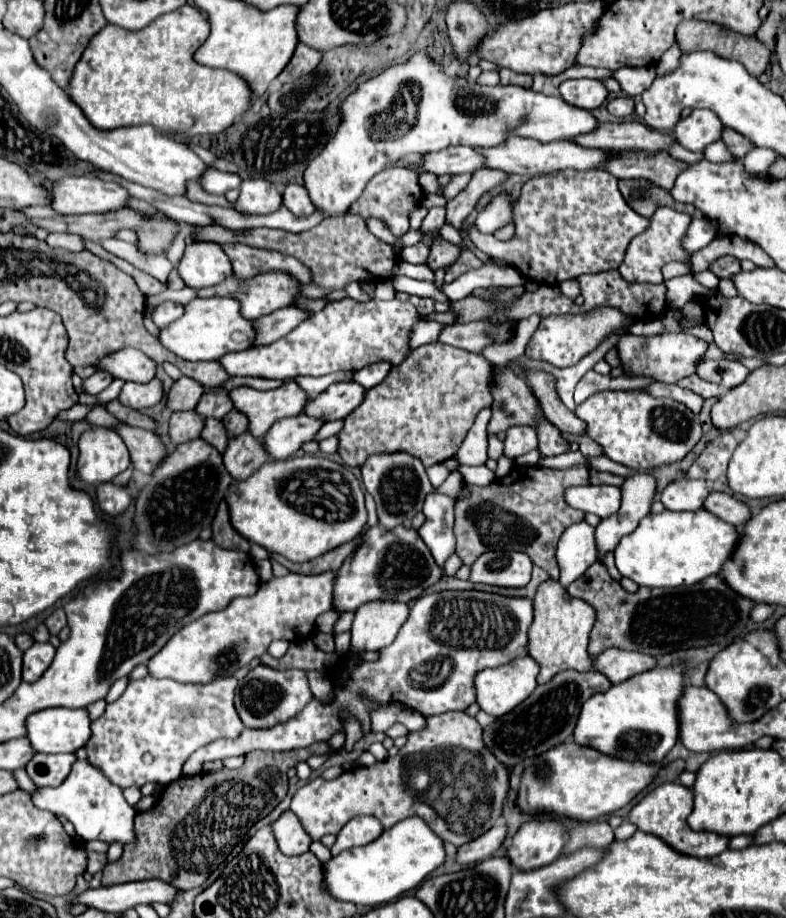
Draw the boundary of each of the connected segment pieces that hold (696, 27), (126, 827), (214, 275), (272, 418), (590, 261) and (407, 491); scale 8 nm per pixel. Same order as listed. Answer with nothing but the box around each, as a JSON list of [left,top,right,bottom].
[[676,21,770,77],[32,761,134,845],[178,241,232,289],[228,381,308,439],[468,169,650,285],[360,453,434,529]]

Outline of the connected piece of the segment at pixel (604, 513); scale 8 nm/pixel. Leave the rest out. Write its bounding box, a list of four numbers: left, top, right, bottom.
[564,485,620,517]

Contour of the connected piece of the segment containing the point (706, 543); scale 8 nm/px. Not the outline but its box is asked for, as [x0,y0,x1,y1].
[616,509,738,587]

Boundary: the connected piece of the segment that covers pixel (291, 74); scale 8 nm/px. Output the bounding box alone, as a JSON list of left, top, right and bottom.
[278,43,322,83]

